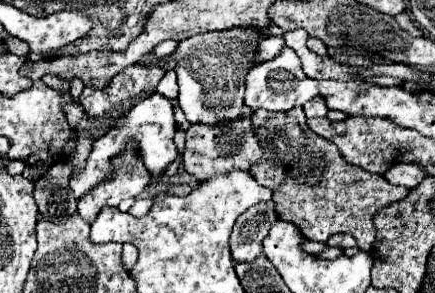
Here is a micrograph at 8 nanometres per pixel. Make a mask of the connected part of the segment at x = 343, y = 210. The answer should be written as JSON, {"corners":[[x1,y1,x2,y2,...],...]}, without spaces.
{"corners":[[293,107,291,111,283,111,283,113,257,109,257,111,253,111,251,123,253,123,253,129,257,131,259,143,263,147,263,157,257,165,253,165,251,173,259,185,269,187,273,191,273,203,277,209,277,217,287,223,297,225,299,231,307,239,327,243,327,239,335,233,349,233,357,239,357,247,361,251,369,251,375,241,373,213,395,201,401,201,409,193,409,189,389,185,385,181,385,177,373,175,373,173,363,171,361,167,349,165,333,143,329,143,327,139,309,131,309,127,305,125,301,107]]}

